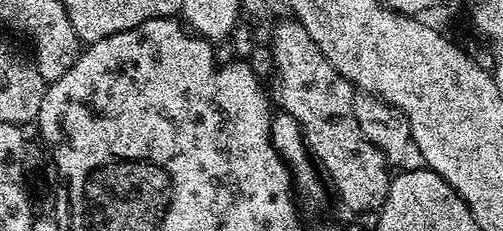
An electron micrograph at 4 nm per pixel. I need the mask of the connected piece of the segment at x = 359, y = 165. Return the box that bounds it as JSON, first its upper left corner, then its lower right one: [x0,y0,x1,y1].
[269,18,393,213]

